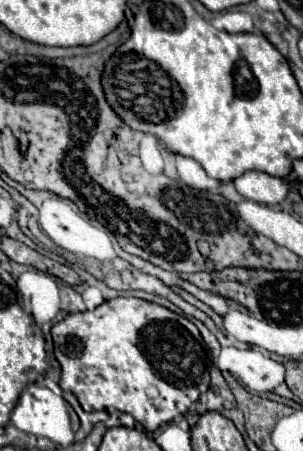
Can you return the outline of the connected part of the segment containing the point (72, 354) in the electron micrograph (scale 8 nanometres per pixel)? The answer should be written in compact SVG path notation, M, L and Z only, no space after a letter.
M114 298L94 310L68 314L52 326L52 340L54 356L62 366L62 390L70 390L86 412L116 408L128 412L150 432L184 414L210 386L212 358L198 328L188 318L142 298Z

